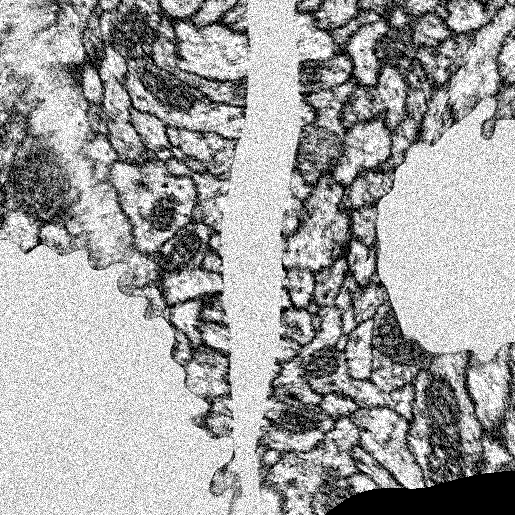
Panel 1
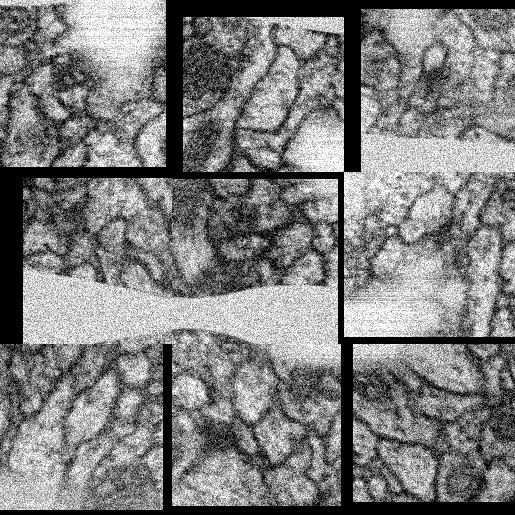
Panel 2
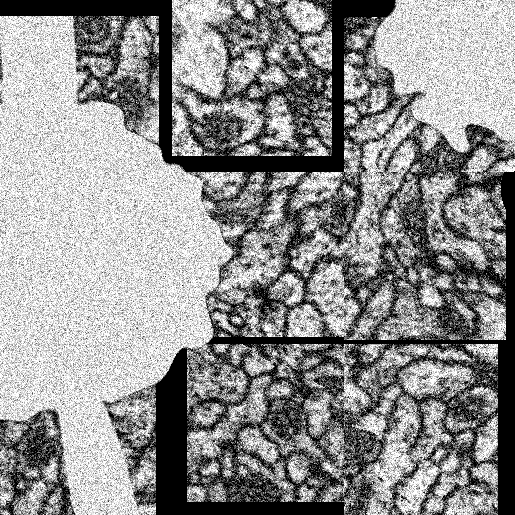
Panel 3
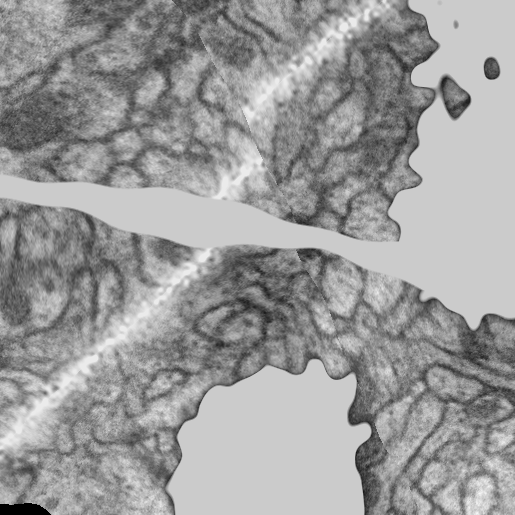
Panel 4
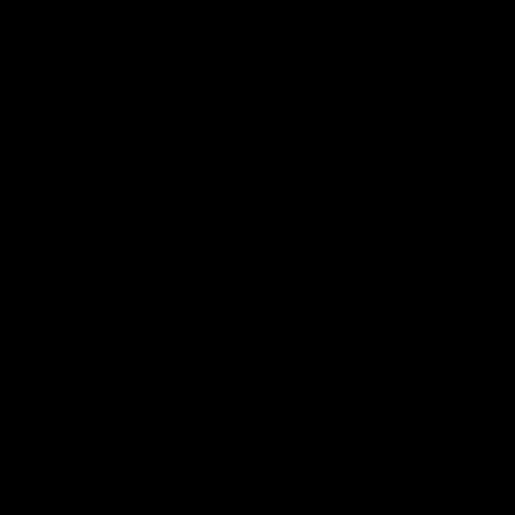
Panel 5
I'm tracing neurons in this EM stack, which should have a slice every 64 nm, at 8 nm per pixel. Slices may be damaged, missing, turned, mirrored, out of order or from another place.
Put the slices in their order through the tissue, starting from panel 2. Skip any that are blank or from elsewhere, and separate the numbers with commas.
2, 1, 4, 3

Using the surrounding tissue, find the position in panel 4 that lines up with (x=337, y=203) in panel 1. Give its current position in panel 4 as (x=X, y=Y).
(x=305, y=188)

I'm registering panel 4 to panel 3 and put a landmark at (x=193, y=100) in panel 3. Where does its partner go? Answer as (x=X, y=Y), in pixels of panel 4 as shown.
(x=265, y=33)

